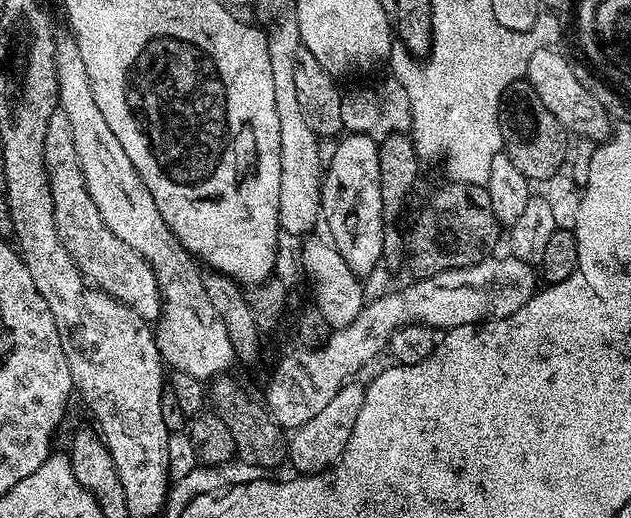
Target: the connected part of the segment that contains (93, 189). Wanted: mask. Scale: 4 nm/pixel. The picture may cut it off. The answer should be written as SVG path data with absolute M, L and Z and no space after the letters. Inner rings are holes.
M58 39L56 45L57 102L60 112L67 114L67 126L70 127L71 142L75 144L75 158L85 179L87 194L91 196L91 202L95 202L95 210L99 210L99 218L103 218L107 230L111 230L111 234L115 234L119 242L127 242L127 246L131 246L135 254L142 256L155 274L155 282L161 295L161 313L155 321L155 335L162 361L174 372L182 371L202 382L212 381L230 371L229 363L234 363L235 357L231 338L227 338L227 326L223 326L223 318L215 314L211 301L207 299L207 290L203 290L202 269L198 261L193 259L193 255L179 242L179 238L175 238L167 222L163 222L159 206L155 206L155 198L151 198L147 186L143 186L135 166L131 166L131 158L123 154L119 138L115 138L111 126L103 122L103 114L99 111L99 106L95 106L95 94L91 94L87 66L83 66L83 58L79 58L76 40Z

